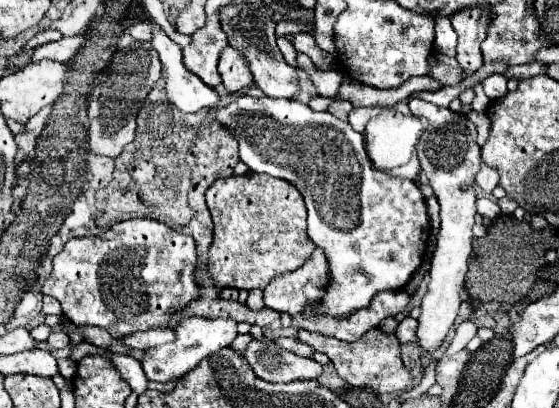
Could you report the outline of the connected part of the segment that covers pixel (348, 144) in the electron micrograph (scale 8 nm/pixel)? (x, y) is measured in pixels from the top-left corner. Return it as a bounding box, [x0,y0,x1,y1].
[146,16,430,320]

